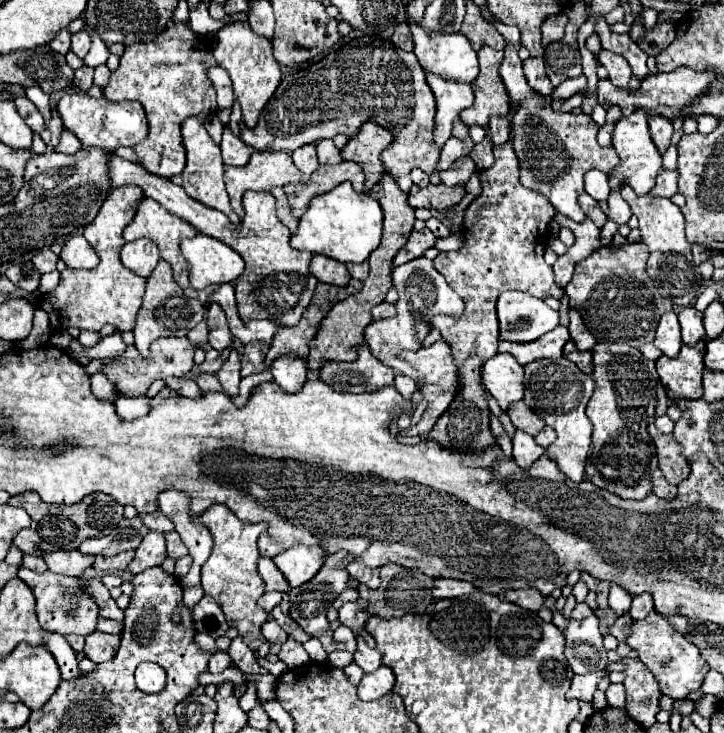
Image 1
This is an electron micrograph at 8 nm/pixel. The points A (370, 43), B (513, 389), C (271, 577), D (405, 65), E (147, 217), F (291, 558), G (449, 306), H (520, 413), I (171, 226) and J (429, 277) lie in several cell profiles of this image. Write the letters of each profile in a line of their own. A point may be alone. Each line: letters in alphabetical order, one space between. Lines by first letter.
A D
B
C
E I
F
G J
H

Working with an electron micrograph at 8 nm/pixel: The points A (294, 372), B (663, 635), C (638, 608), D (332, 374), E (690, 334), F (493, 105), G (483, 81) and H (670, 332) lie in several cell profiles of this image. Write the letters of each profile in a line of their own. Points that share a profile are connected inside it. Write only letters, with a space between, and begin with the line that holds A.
A
B
C
D
E
F G
H

